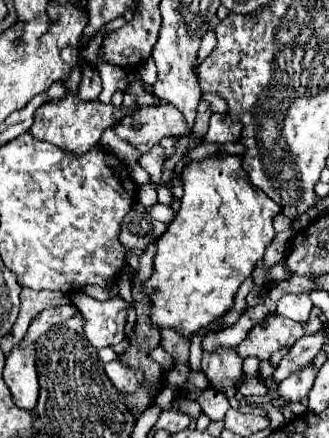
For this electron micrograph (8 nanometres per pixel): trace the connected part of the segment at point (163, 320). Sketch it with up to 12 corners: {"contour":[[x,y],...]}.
{"contour":[[225,152],[185,166],[145,282],[191,340],[233,308],[277,202]]}

